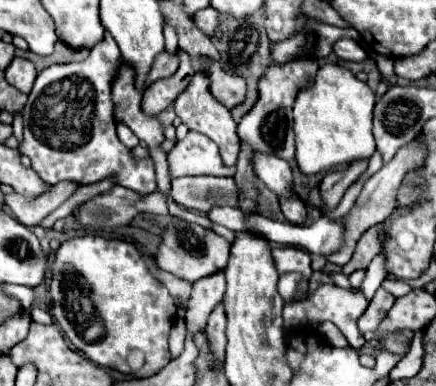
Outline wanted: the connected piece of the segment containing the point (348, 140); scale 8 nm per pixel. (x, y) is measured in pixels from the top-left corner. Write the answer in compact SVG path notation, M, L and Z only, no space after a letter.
M322 64L316 72L316 80L308 88L300 88L294 104L294 136L296 136L296 162L306 176L318 174L322 170L334 168L338 164L350 164L352 160L370 158L376 150L372 136L372 110L374 110L374 92L366 82L360 82L346 66L340 64Z

